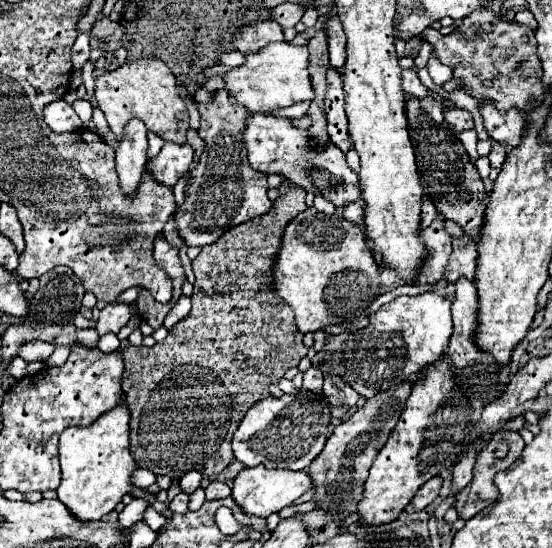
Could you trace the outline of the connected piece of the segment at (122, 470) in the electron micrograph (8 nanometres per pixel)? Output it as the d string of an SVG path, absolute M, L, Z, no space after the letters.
M118 404L114 410L102 414L90 426L72 426L60 436L60 466L62 480L56 488L56 498L68 506L68 512L80 522L100 520L112 512L122 498L134 488L128 480L136 470L136 462L130 454L130 412L126 404Z

